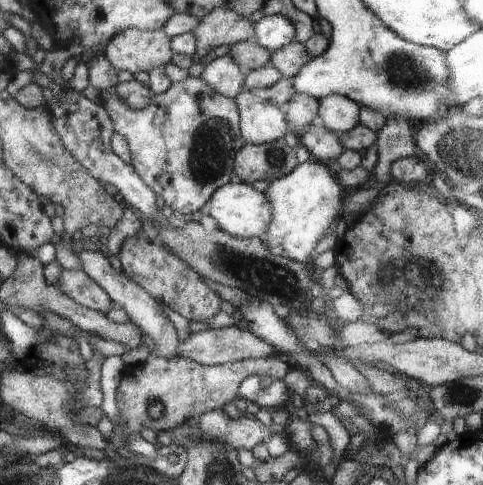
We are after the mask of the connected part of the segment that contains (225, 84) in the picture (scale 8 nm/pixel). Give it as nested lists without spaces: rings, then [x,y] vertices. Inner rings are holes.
[[[229,54],[215,59],[210,64],[206,64],[201,77],[209,82],[209,86],[215,92],[237,99],[237,96],[243,90],[245,74]]]

